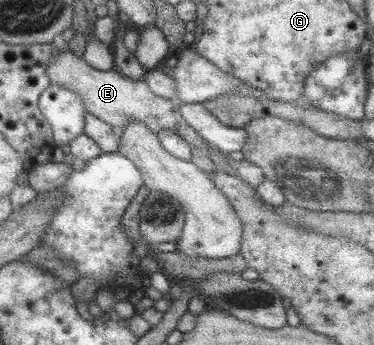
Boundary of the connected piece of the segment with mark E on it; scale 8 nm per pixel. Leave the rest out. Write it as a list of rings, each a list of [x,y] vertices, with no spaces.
[[[67,49],[57,52],[47,68],[47,75],[50,84],[60,85],[76,94],[90,116],[109,123],[112,127],[122,128],[130,122],[140,122],[154,134],[159,129],[168,129],[178,133],[189,146],[204,150],[204,140],[181,117],[179,105],[175,101],[154,95],[143,80],[133,81],[123,77],[115,69],[97,71]]]

